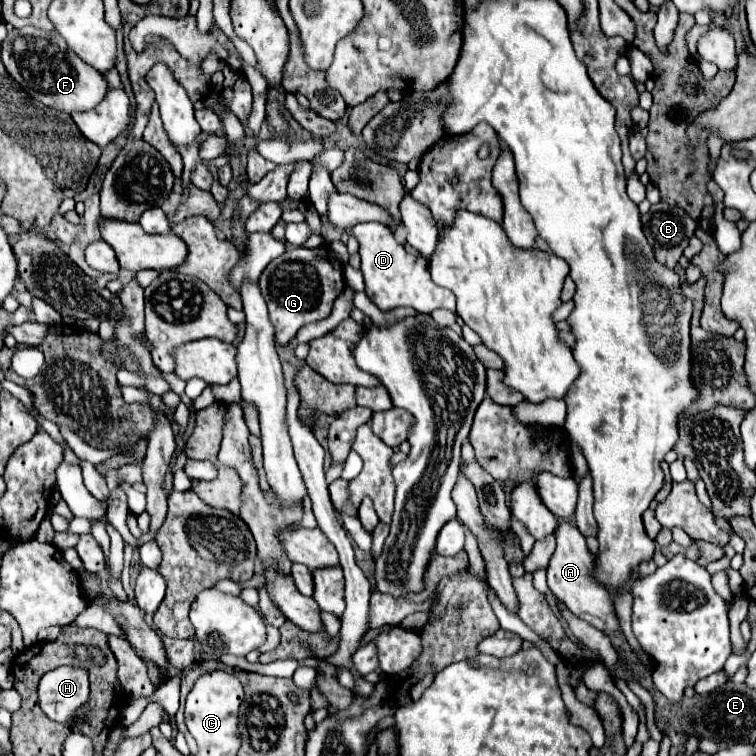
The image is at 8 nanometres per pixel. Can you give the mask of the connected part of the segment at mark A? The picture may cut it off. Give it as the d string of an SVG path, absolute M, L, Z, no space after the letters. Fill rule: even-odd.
M560 520L558 528L554 532L556 536L556 550L550 558L550 566L548 566L548 586L554 592L554 596L566 604L566 608L586 620L588 624L592 624L594 628L602 630L604 634L612 634L618 630L618 618L612 606L612 598L608 592L604 592L604 586L600 586L596 580L592 580L592 564L594 564L594 556L590 554L590 550L586 548L586 540L580 534L580 530L566 522Z

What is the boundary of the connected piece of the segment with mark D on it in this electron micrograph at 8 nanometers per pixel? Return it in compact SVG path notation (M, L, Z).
M366 222L366 224L356 224L348 228L346 232L360 242L366 296L380 310L392 310L398 306L410 306L424 314L430 314L436 308L456 310L454 294L432 282L430 272L428 272L428 262L424 258L416 258L408 254L404 246L394 240L394 234L390 228L386 228L380 222Z

